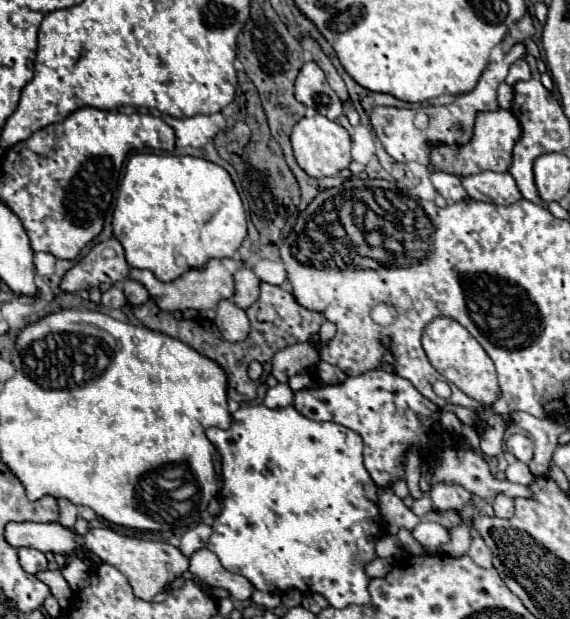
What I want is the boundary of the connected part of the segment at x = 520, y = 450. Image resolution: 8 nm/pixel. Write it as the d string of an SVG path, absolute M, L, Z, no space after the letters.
M515 433L507 439L507 451L513 453L519 461L529 463L533 459L533 441L523 433Z

